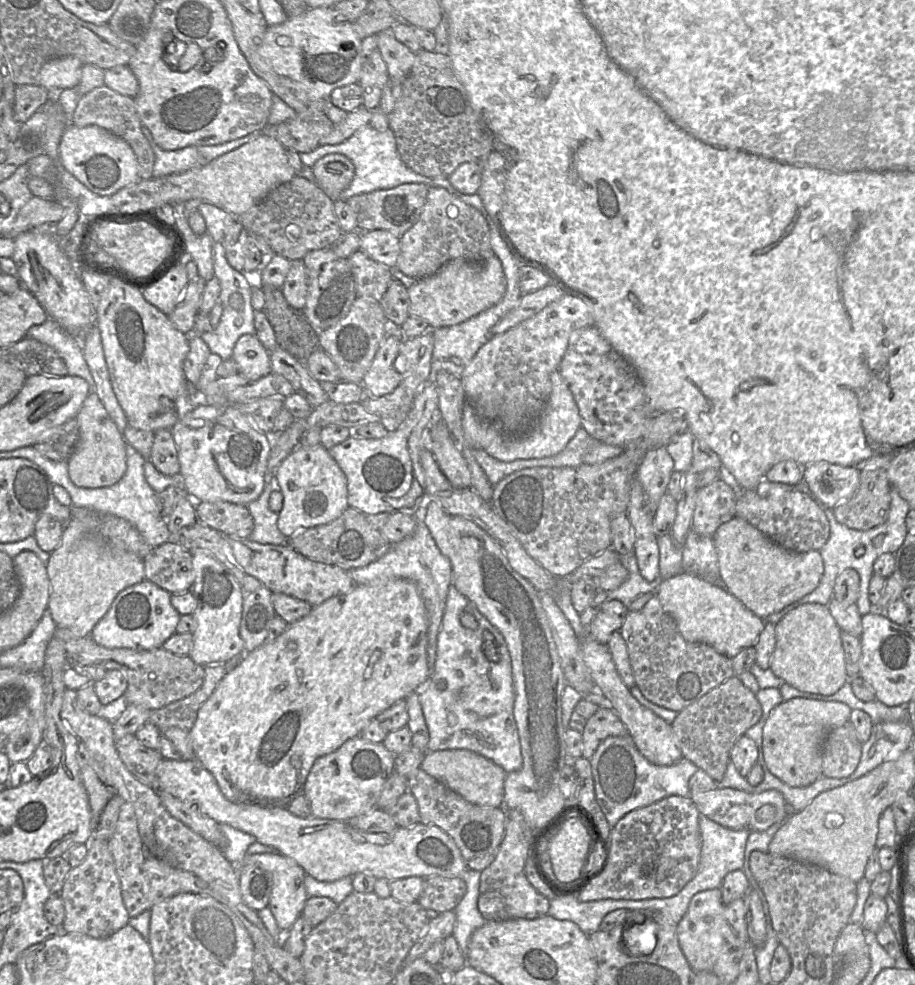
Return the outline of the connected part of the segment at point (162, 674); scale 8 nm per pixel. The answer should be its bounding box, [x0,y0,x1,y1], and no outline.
[54,627,205,711]

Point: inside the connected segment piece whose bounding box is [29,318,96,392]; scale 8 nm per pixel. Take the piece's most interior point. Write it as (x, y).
(69, 348)

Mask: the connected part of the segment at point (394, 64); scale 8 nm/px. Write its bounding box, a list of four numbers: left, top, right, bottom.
[376,29,415,81]

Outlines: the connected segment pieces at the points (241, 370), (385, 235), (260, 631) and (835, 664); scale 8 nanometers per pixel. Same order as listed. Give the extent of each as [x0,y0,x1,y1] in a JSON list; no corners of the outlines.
[[232,334,271,380],[359,230,400,269],[239,585,276,652],[769,603,847,696]]

